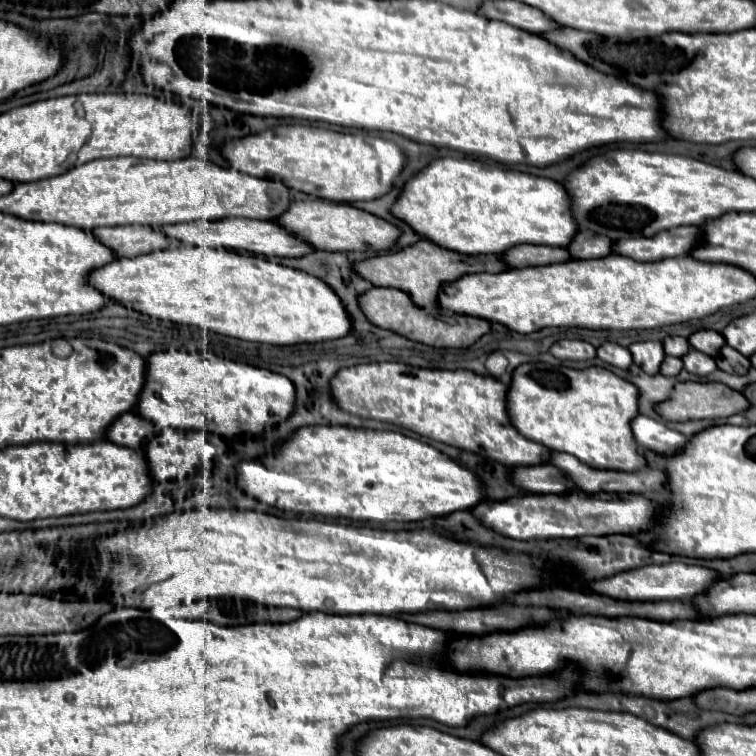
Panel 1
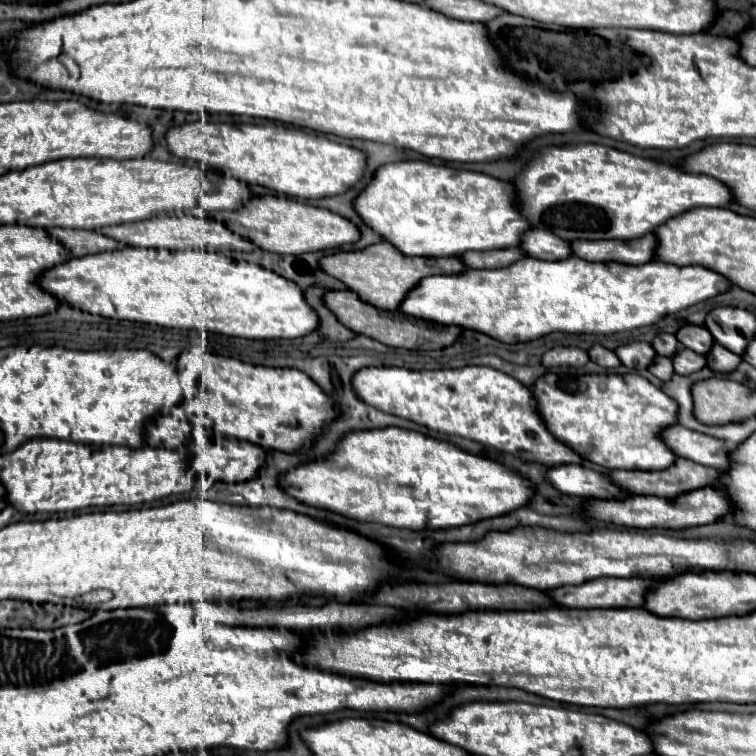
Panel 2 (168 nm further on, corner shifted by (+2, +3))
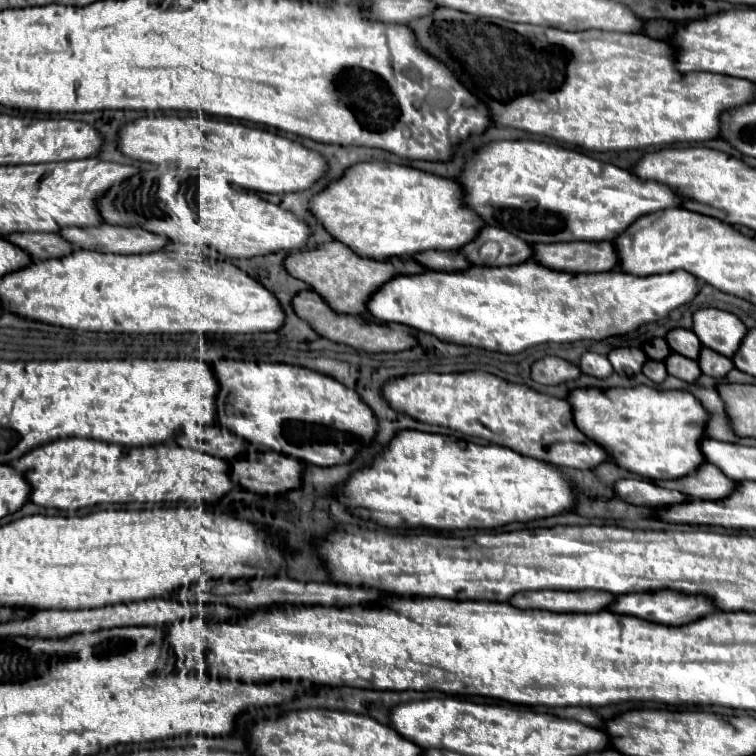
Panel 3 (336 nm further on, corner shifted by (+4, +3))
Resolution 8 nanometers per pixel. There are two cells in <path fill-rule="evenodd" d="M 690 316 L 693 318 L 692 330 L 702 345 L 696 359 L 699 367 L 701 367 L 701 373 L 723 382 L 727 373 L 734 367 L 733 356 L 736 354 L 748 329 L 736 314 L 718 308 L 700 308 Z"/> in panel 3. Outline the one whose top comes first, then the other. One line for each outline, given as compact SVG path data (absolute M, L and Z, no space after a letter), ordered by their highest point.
M711 307L697 309L690 316L693 318L692 330L699 338L702 347L710 348L710 350L715 350L715 352L726 358L733 359L745 334L748 332L741 319L732 312Z
M701 347L696 361L701 367L702 374L720 380L720 382L724 381L727 373L734 367L732 358L726 358L715 352L715 350L704 347Z

